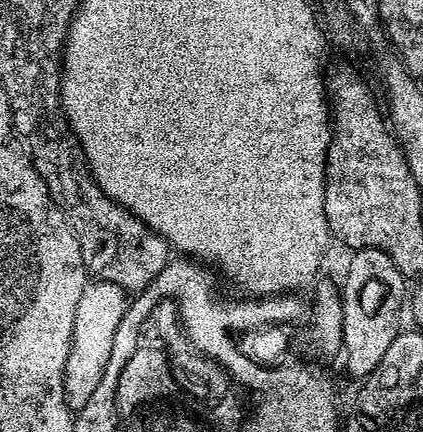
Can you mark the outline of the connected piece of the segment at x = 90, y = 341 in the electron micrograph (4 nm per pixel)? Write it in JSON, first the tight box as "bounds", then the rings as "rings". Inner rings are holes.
{"bounds":[65,277,129,411],"rings":[[[98,277],[96,281],[87,282],[80,304],[76,309],[76,321],[73,322],[68,361],[65,363],[65,395],[66,403],[71,410],[79,411],[91,399],[99,384],[100,377],[111,359],[112,341],[115,340],[116,329],[123,319],[123,313],[129,307],[129,296],[123,287],[110,280]]]}

